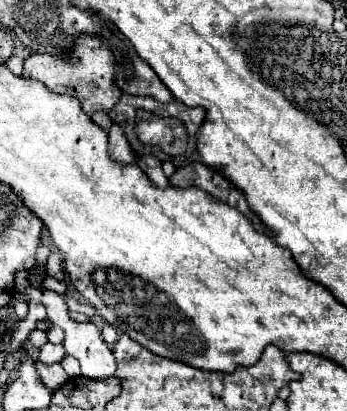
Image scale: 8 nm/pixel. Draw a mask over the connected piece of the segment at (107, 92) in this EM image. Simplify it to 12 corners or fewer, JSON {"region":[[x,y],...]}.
{"region":[[76,36],[64,56],[30,54],[22,76],[76,96],[88,116],[122,92],[116,54]]}

